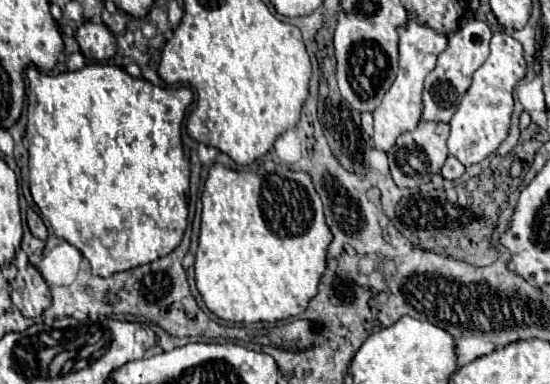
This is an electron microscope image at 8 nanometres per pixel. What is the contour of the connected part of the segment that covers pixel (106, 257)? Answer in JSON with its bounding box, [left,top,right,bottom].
[26,64,192,278]

